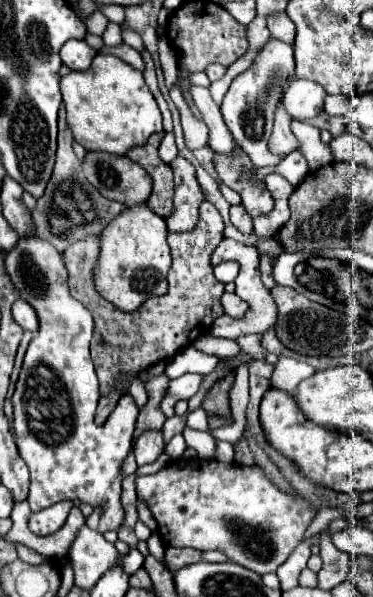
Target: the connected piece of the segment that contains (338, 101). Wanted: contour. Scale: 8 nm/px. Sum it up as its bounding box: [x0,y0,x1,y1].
[324,96,350,116]

